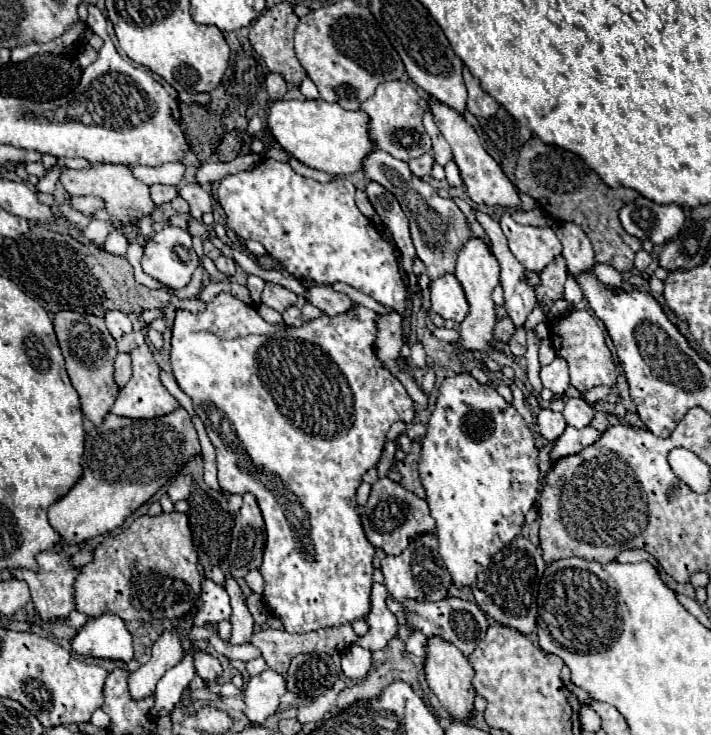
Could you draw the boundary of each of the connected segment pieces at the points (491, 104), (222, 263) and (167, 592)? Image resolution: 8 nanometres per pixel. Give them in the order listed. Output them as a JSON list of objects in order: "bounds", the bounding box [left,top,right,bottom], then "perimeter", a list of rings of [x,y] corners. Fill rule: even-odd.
[{"bounds":[464,67,498,117],"perimeter":[[[464,67],[464,83],[468,89],[468,101],[466,101],[466,111],[470,111],[474,117],[492,117],[498,111],[498,101],[494,101],[488,93],[484,93],[478,85],[478,79],[472,77],[468,67]]]},{"bounds":[214,255,236,277],"perimeter":[[[222,255],[222,257],[218,257],[214,263],[216,263],[218,271],[222,271],[226,277],[234,277],[234,273],[236,273],[236,263],[234,263],[234,259]]]},{"bounds":[74,513,202,621],"perimeter":[[[160,513],[156,517],[142,515],[128,529],[110,537],[94,549],[94,561],[84,565],[74,581],[76,609],[88,617],[114,613],[124,621],[162,621],[182,619],[190,609],[200,605],[202,575],[198,571],[198,553],[192,543],[192,533],[186,513]]]}]

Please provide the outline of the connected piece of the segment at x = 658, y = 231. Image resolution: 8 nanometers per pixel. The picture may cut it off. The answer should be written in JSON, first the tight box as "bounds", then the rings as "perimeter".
{"bounds":[620,197,686,245],"perimeter":[[[638,197],[620,209],[620,221],[624,221],[622,227],[630,235],[642,241],[648,239],[654,245],[662,245],[676,237],[684,219],[686,217],[680,205],[658,205],[646,197]]]}

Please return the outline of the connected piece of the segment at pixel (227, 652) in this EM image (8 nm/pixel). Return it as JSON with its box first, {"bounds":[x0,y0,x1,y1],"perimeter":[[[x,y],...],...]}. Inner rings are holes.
{"bounds":[210,635,262,661],"perimeter":[[[216,635],[210,637],[210,645],[212,645],[220,655],[224,655],[224,657],[228,657],[228,659],[250,661],[250,659],[256,659],[256,657],[262,655],[260,649],[254,647],[254,645],[236,645],[236,647],[232,647],[232,645],[224,643],[224,641],[222,641],[220,637],[216,637]]]}

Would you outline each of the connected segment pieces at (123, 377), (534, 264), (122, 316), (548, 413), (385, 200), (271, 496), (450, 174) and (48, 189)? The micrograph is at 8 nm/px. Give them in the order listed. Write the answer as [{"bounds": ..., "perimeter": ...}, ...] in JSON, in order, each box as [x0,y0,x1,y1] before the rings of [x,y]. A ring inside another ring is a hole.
[{"bounds":[114,353,132,389],"perimeter":[[[122,353],[116,357],[116,363],[114,363],[114,381],[116,381],[116,387],[122,389],[128,379],[132,377],[132,363],[130,363],[130,355],[128,353]]]},{"bounds":[500,213,562,271],"perimeter":[[[510,213],[500,217],[500,227],[508,239],[512,255],[528,269],[542,271],[554,257],[562,253],[562,243],[548,227],[530,227],[516,223]]]},{"bounds":[104,311,132,339],"perimeter":[[[108,311],[108,315],[104,319],[106,319],[106,327],[114,339],[120,339],[122,335],[132,333],[132,323],[130,323],[128,315],[122,311]]]},{"bounds":[538,409,566,441],"perimeter":[[[542,409],[538,415],[538,427],[540,427],[542,437],[546,437],[548,441],[556,441],[564,433],[566,421],[562,413],[556,413],[552,409]]]},{"bounds":[366,181,416,273],"perimeter":[[[370,181],[366,185],[366,195],[368,195],[370,203],[374,205],[376,213],[380,215],[380,219],[384,221],[384,225],[390,229],[392,239],[402,253],[404,271],[408,273],[412,269],[412,259],[416,257],[416,251],[414,251],[414,245],[412,245],[410,227],[408,227],[408,219],[406,219],[404,211],[400,209],[396,197],[376,181]]]},{"bounds":[170,293,414,633],"perimeter":[[[220,293],[214,297],[202,313],[190,313],[190,311],[178,311],[176,321],[172,327],[172,353],[170,353],[170,363],[172,371],[176,377],[176,383],[180,389],[192,399],[196,413],[206,425],[208,437],[216,447],[216,467],[218,467],[218,483],[226,493],[252,493],[258,499],[262,517],[266,527],[266,543],[264,549],[264,559],[260,565],[262,577],[264,577],[264,599],[270,611],[284,621],[284,627],[288,633],[308,633],[320,627],[334,627],[334,625],[344,625],[352,623],[356,619],[364,619],[370,611],[370,587],[372,587],[372,559],[374,559],[374,547],[368,543],[362,525],[360,525],[360,515],[354,507],[354,495],[356,489],[362,481],[362,475],[376,467],[384,443],[386,443],[386,433],[394,421],[404,421],[410,423],[414,419],[414,401],[406,393],[406,387],[400,383],[400,379],[384,367],[384,363],[376,355],[376,335],[378,335],[378,325],[376,325],[378,315],[362,305],[354,305],[342,315],[330,317],[322,315],[318,319],[312,319],[304,323],[302,327],[286,327],[286,325],[272,325],[266,323],[254,305],[248,305],[228,293]],[[244,339],[244,349],[236,347],[216,347],[218,343],[224,341],[236,341]]]},{"bounds":[444,161,462,187],"perimeter":[[[450,161],[444,169],[446,169],[446,181],[448,181],[448,185],[452,185],[452,187],[462,187],[462,179],[460,179],[458,165],[456,165],[454,161]]]},{"bounds":[36,165,68,193],"perimeter":[[[56,165],[52,171],[48,171],[48,173],[40,179],[40,183],[36,185],[36,189],[38,189],[40,193],[54,193],[54,185],[56,185],[56,181],[60,179],[60,175],[62,175],[66,169],[68,169],[68,167]]]}]

